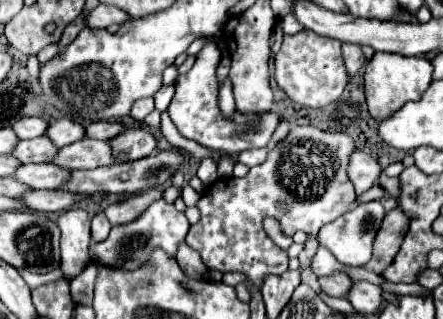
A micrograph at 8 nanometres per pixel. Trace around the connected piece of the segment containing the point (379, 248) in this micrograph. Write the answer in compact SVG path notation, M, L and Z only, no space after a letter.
M399 207L385 215L385 219L379 227L379 235L375 235L373 257L369 263L365 263L365 269L381 275L393 263L393 259L403 243L403 237L407 233L407 223L409 221Z

